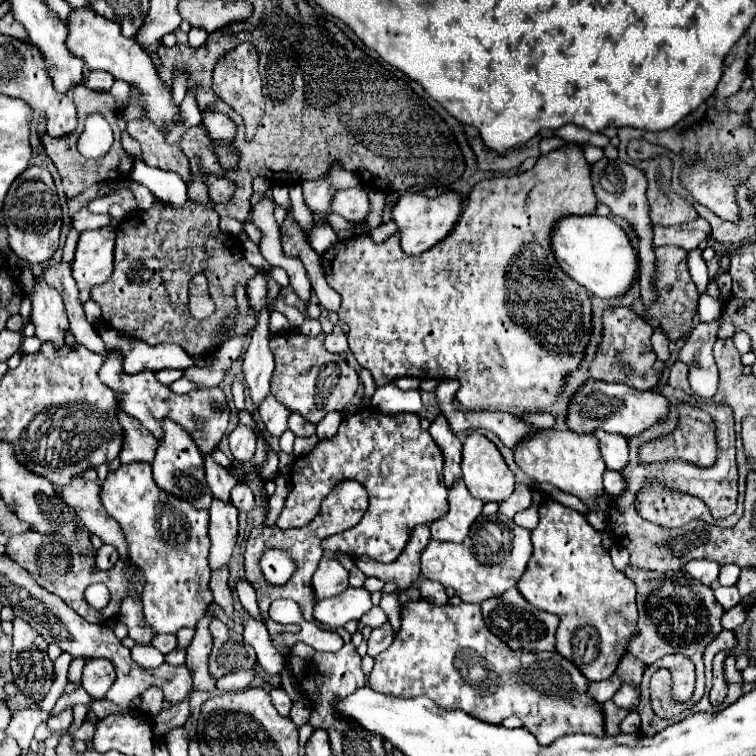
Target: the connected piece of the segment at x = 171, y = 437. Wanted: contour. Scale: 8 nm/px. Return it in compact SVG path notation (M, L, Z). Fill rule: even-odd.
M162 420L162 438L158 440L158 448L156 448L156 456L152 460L152 470L154 470L154 480L156 484L174 494L176 498L188 500L190 504L194 504L196 508L208 508L208 504L212 502L212 492L204 480L204 464L202 464L202 454L198 450L198 446L194 444L192 436L176 422L172 420Z

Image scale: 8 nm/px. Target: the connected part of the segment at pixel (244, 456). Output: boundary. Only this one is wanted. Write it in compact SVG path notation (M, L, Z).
M238 426L230 436L230 450L234 454L234 458L242 464L250 464L250 460L254 458L256 452L256 436L248 426Z

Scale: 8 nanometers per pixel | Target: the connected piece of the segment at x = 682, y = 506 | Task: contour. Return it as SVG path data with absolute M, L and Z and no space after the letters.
M657 482L646 483L636 500L638 512L662 528L680 528L699 518L710 525L730 528L734 524L716 524L709 509L695 496L671 491Z

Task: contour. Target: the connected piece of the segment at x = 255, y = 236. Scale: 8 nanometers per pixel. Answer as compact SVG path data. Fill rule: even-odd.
M250 216L244 220L244 232L246 232L246 236L248 236L254 244L260 244L262 232L260 232L260 228L256 228L256 226L252 224L252 218L250 218Z

